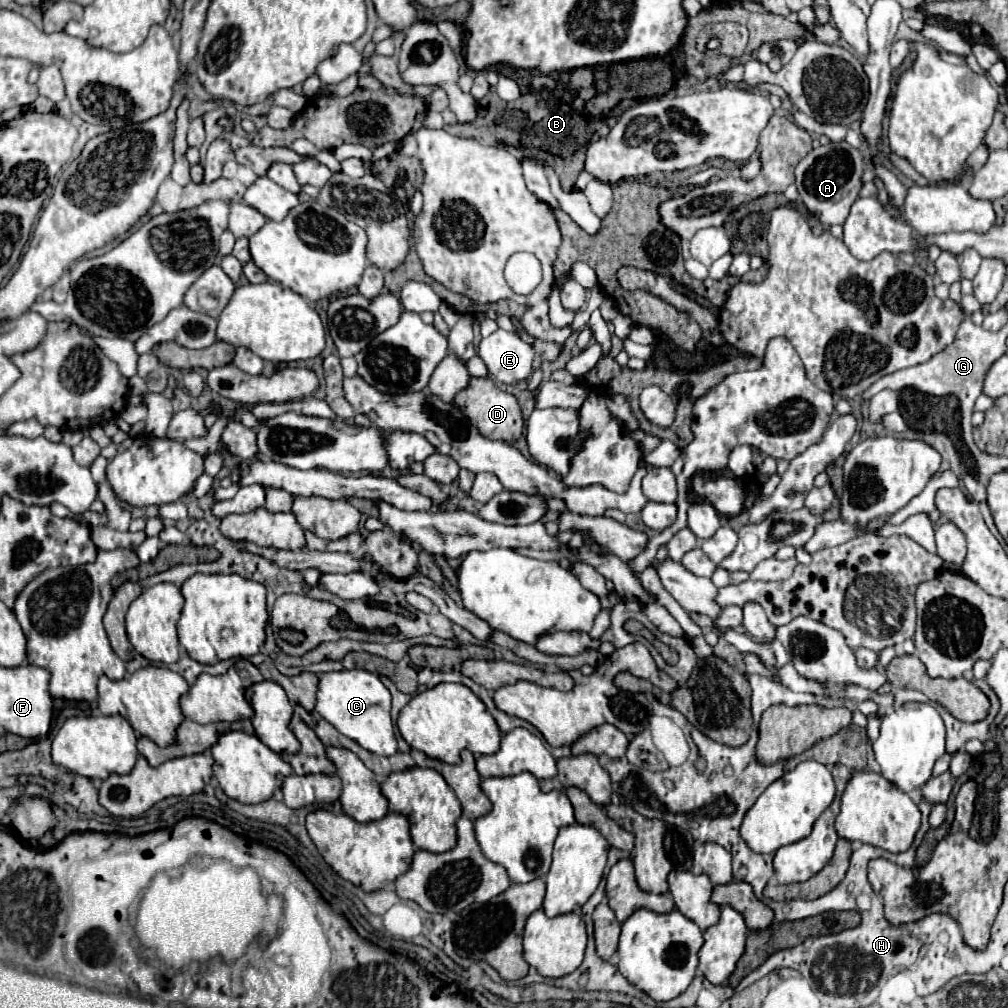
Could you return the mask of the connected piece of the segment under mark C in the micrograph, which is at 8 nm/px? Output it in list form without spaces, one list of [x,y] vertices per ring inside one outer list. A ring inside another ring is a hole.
[[[359,668],[323,674],[319,678],[315,710],[365,750],[377,756],[393,756],[397,752],[395,728],[391,722],[391,694],[377,674]]]

